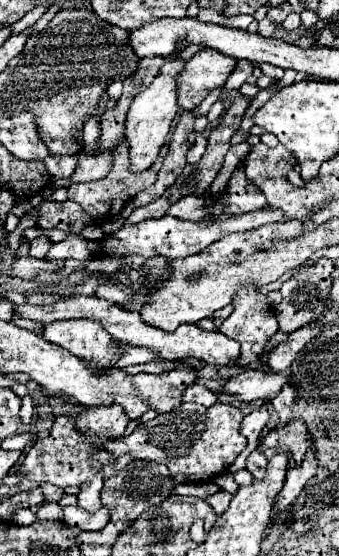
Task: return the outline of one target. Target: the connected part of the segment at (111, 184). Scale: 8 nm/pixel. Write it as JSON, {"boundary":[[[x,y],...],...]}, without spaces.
{"boundary":[[[121,137],[121,139],[119,139],[119,145],[111,151],[111,169],[109,169],[109,173],[107,173],[103,179],[97,179],[97,181],[69,185],[69,187],[67,187],[67,199],[79,203],[79,205],[83,207],[83,211],[85,211],[93,221],[97,221],[97,223],[93,223],[93,225],[101,225],[105,219],[117,217],[117,215],[125,209],[125,205],[129,203],[131,197],[135,197],[137,193],[145,191],[147,187],[151,187],[151,185],[155,183],[157,171],[161,169],[161,163],[163,163],[167,151],[169,151],[167,145],[163,145],[161,151],[159,151],[157,161],[155,161],[149,169],[145,169],[145,171],[141,171],[141,173],[133,173],[133,171],[131,171],[131,159],[129,159],[129,145],[127,145],[127,139]]]}

